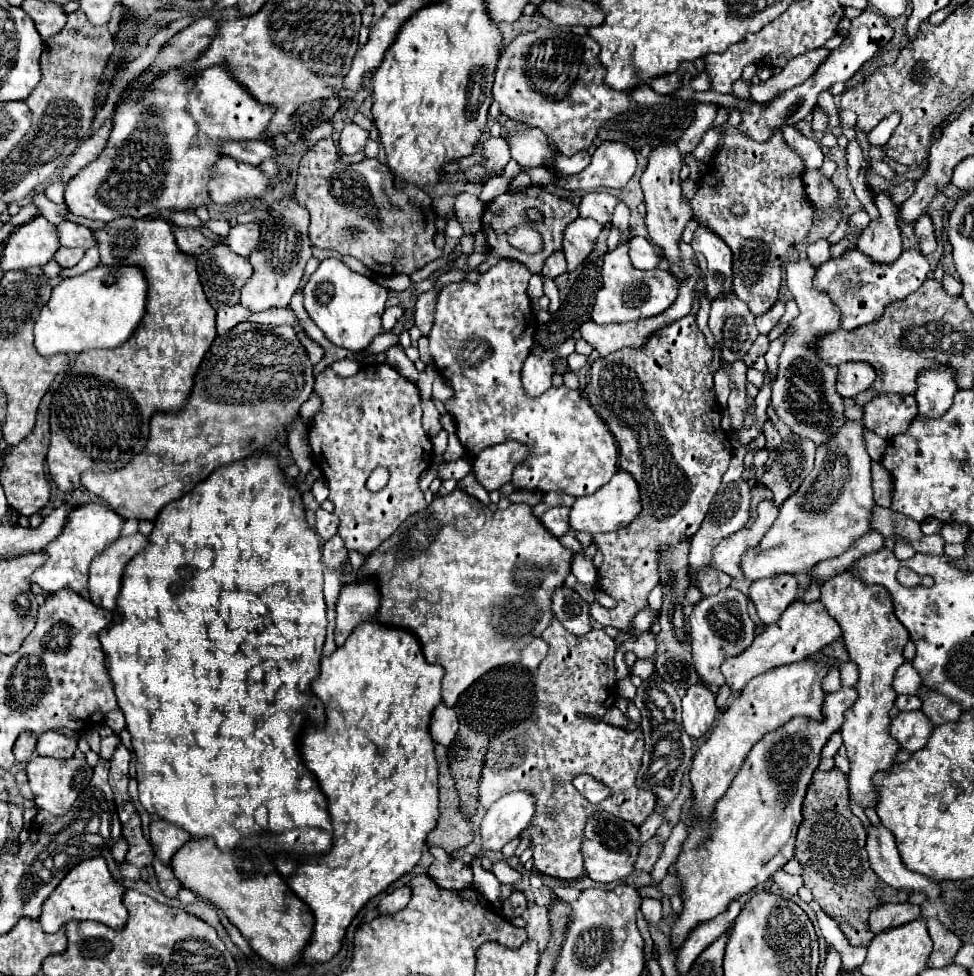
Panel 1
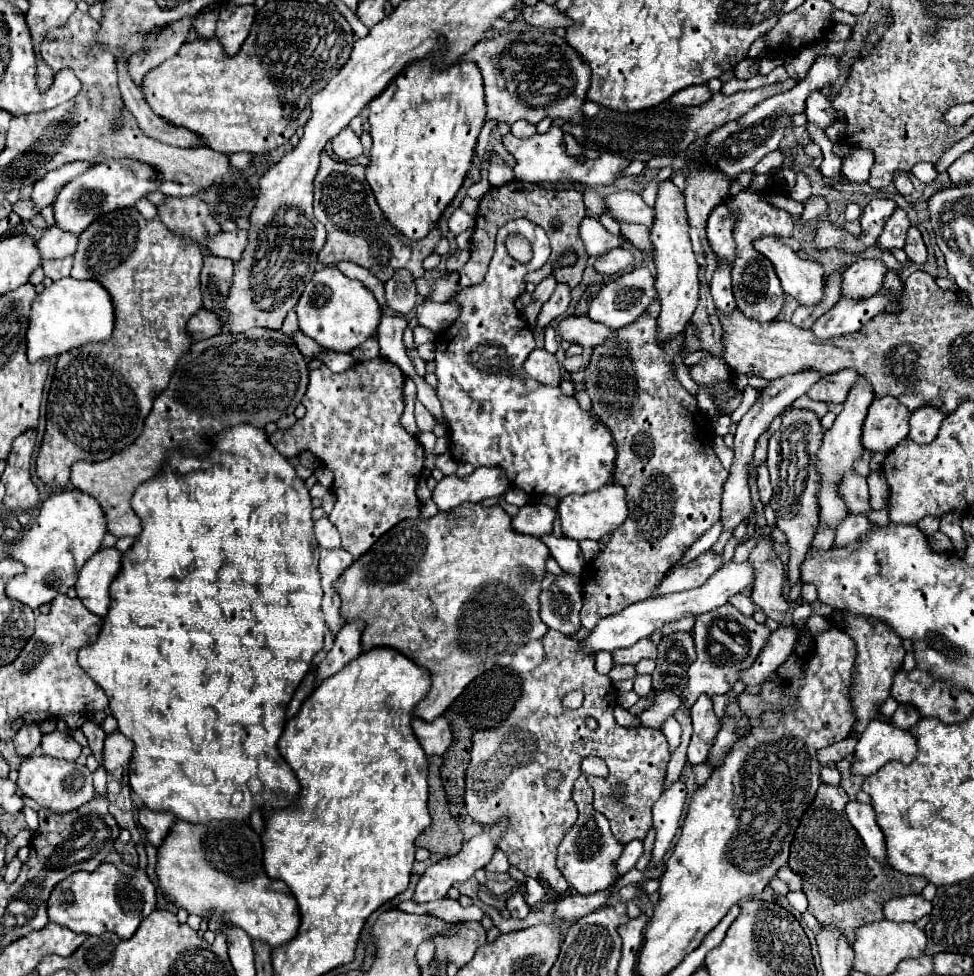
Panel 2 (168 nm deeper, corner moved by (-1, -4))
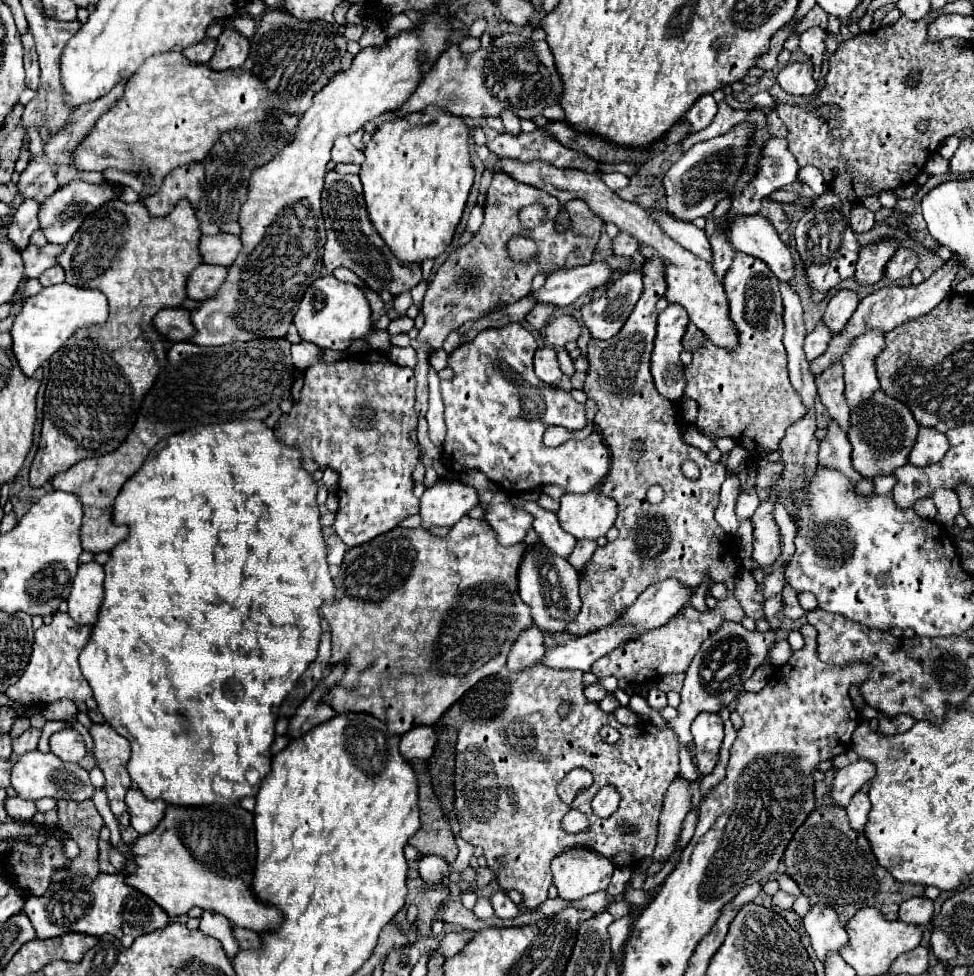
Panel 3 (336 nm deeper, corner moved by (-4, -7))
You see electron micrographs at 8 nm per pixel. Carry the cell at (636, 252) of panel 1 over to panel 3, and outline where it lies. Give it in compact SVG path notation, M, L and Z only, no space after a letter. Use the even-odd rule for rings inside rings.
M604 260L578 268L554 270L552 274L548 274L546 284L540 290L532 290L530 296L538 304L568 306L584 292L604 286L610 278L612 278L612 268L608 268Z

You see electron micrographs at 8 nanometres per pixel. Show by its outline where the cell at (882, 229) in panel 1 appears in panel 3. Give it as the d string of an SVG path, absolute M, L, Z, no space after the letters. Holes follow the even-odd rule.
M838 290L830 302L828 302L828 308L824 312L824 324L828 326L828 330L832 334L840 334L846 326L846 322L850 320L852 312L856 310L858 306L858 296L856 292L850 292L850 290Z

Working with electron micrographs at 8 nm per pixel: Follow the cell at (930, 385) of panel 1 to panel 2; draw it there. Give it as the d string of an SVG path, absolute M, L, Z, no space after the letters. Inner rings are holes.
M925 405L921 409L915 409L915 413L911 415L909 437L915 443L931 443L937 437L943 419L945 419L945 413L937 411L933 405Z

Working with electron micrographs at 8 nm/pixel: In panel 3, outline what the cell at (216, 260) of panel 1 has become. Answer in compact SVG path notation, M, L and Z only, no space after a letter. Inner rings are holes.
M200 264L194 268L188 276L186 284L186 296L192 300L206 300L216 294L220 284L224 282L228 274L228 268L224 266L210 266L210 264Z

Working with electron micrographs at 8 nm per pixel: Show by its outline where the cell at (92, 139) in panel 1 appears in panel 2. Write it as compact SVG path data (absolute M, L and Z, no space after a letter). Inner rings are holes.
M71 161L69 165L63 165L57 171L49 171L43 179L35 183L31 199L37 203L39 209L43 209L45 205L55 201L57 193L63 189L65 183L85 173L89 167L93 167L93 161Z

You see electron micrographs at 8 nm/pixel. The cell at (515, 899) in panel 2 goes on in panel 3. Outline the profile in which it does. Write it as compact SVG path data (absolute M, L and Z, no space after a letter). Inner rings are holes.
M496 892L496 894L492 894L490 902L492 902L492 908L494 908L494 914L500 916L500 918L512 918L512 916L520 914L518 906L506 896L506 892Z

